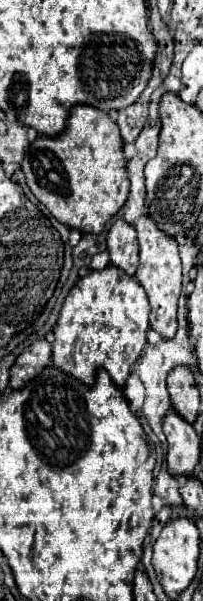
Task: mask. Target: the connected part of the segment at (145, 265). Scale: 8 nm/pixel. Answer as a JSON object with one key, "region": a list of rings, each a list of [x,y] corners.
{"region":[[[140,216],[134,228],[138,232],[138,242],[140,242],[140,266],[136,270],[136,280],[146,290],[152,306],[152,314],[150,314],[152,330],[156,330],[162,338],[172,338],[178,328],[176,308],[178,308],[178,296],[182,288],[182,266],[180,266],[178,244],[174,238],[166,236],[150,216]]]}

